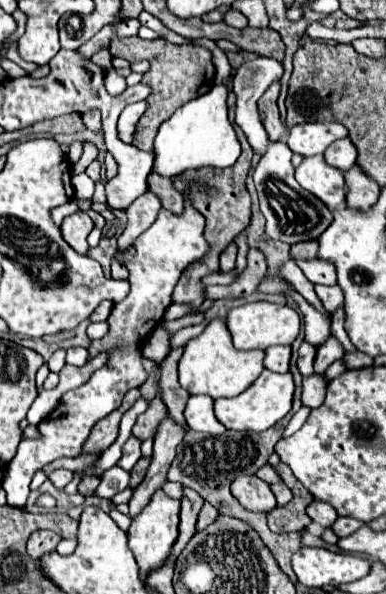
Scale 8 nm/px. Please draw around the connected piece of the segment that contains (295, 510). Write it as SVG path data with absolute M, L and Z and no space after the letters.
M278 464L276 466L278 474L282 476L284 484L294 492L294 500L290 500L286 506L282 508L274 508L270 514L268 514L268 526L272 532L302 532L312 520L310 516L306 514L306 508L308 504L314 500L312 494L292 476L292 470L286 466L286 464Z

